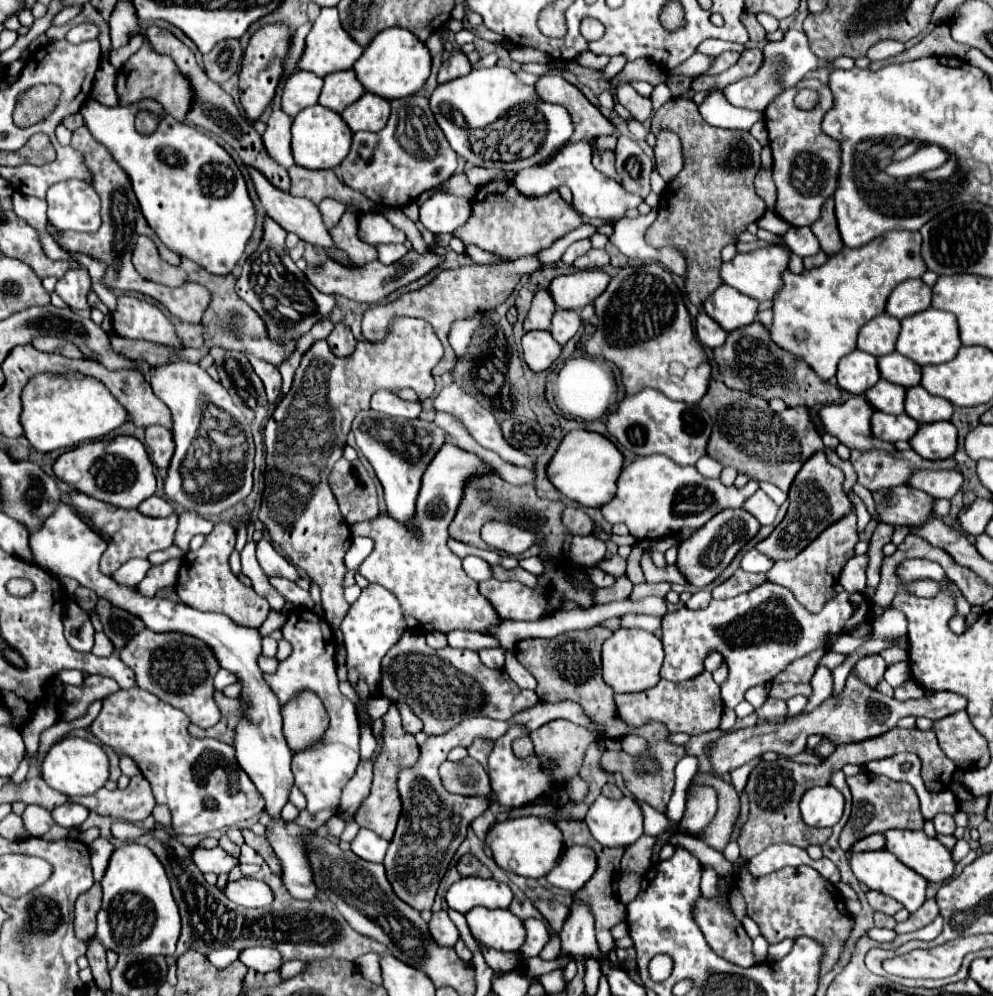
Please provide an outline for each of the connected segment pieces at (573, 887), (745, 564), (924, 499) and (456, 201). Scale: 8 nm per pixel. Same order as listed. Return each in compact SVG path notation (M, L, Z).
M582 845L568 847L558 865L546 875L546 881L564 891L578 891L596 871L596 855L592 849Z
M758 549L748 551L748 553L742 557L742 563L740 563L740 567L742 567L744 571L750 571L750 573L766 573L766 571L770 571L772 565L774 565L774 561L766 559Z
M906 485L876 491L874 501L880 519L892 525L924 525L934 513L934 497Z
M438 193L420 207L420 223L434 235L452 233L466 223L470 215L470 199Z

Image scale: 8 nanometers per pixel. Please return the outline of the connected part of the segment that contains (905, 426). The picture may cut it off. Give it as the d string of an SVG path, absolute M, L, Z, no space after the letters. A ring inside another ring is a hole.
M874 411L872 415L872 435L882 441L908 441L918 431L918 423L910 419L906 413L902 415L886 415L882 411Z

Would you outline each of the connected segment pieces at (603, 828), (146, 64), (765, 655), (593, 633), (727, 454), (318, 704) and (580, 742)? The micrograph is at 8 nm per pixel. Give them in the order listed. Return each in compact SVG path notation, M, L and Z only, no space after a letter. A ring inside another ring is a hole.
M600 795L588 809L584 823L588 825L594 839L606 847L626 847L628 843L636 843L642 837L642 811L632 797L622 797L616 801Z
M144 37L144 45L120 67L118 81L116 81L116 93L122 103L134 103L144 97L152 97L158 103L162 103L164 111L178 121L186 119L186 115L192 107L192 101L194 101L194 87L190 87L190 79L186 79L186 75L182 75L182 71L178 71L176 63L170 61L168 55L156 53L150 47L146 37Z
M762 583L760 587L726 601L712 601L706 609L678 609L662 619L664 665L660 677L682 683L696 677L704 669L704 661L712 651L722 653L730 673L720 685L727 708L734 709L745 699L744 693L758 683L772 683L788 663L808 655L820 647L828 649L830 639L852 633L852 629L868 623L870 601L862 593L848 593L840 583L834 585L834 597L826 601L820 613L806 611L794 593L782 585Z
M596 627L588 631L570 631L566 635L562 633L554 639L524 639L516 645L516 657L538 681L536 693L542 701L572 699L582 705L586 715L602 723L612 739L622 739L624 735L630 733L630 729L616 719L616 707L612 699L614 691L602 681L600 667L600 647L610 635L612 631Z
M710 379L708 393L698 405L714 419L706 453L724 467L734 467L740 475L748 475L758 483L768 481L780 487L784 493L788 493L790 483L804 461L814 451L824 449L820 433L810 421L806 407L788 407L774 413L768 401L744 391L728 389L716 379Z
M308 689L300 691L282 707L282 717L284 737L294 753L318 743L328 727L328 715L322 701Z
M564 719L542 725L542 729L530 733L530 739L538 755L554 759L554 779L558 781L560 777L558 783L566 783L578 775L586 749L594 741L584 727Z

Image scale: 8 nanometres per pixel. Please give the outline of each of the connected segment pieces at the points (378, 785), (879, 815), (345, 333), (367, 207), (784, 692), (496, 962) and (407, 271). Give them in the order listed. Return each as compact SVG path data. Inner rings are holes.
M390 703L388 713L382 719L384 719L384 731L382 731L384 745L382 745L382 751L376 757L376 763L374 763L372 789L370 789L370 795L364 799L362 807L358 809L358 813L354 815L354 819L360 827L372 829L376 835L390 841L392 835L394 835L394 829L396 829L400 809L402 809L402 803L400 803L400 797L398 797L398 791L396 791L396 771L412 765L418 759L418 745L414 741L414 735L404 731L402 717L400 717L400 711L398 711L396 703Z
M870 771L848 777L846 783L852 791L854 803L852 803L852 815L840 833L840 847L844 851L848 851L858 839L868 837L872 833L884 833L888 829L914 829L916 831L924 827L918 797L908 783L896 783L888 777L880 777Z
M336 323L334 331L328 335L326 341L328 341L330 349L334 351L334 355L338 355L338 357L350 355L354 351L354 345L356 345L356 339L354 339L350 327L344 323Z
M294 165L288 169L288 175L292 181L290 193L296 197L306 197L314 205L318 205L322 199L330 197L330 199L338 199L340 203L354 203L364 213L374 209L374 203L370 203L370 199L366 199L362 193L346 187L344 183L340 183L338 177L334 175L334 171L330 171L330 169L310 171L310 169Z
M776 683L770 691L770 697L778 697L778 699L790 699L794 695L806 695L810 697L812 687L810 685L796 685L796 683Z
M482 949L486 963L496 971L496 973L504 973L510 971L518 959L522 959L520 953L504 953L504 951L494 951L494 949Z
M430 247L426 253L418 253L416 249L410 249L398 263L392 263L392 265L372 261L372 263L362 265L362 267L346 267L346 265L340 265L340 263L334 263L332 259L328 259L322 267L308 267L304 273L310 279L310 283L314 287L318 287L322 293L328 293L328 295L338 293L338 295L344 295L352 301L372 305L372 303L378 303L384 297L388 297L392 291L424 277L426 273L430 273L434 267L438 267L444 261L446 259L442 255L438 255L434 251L434 247Z

